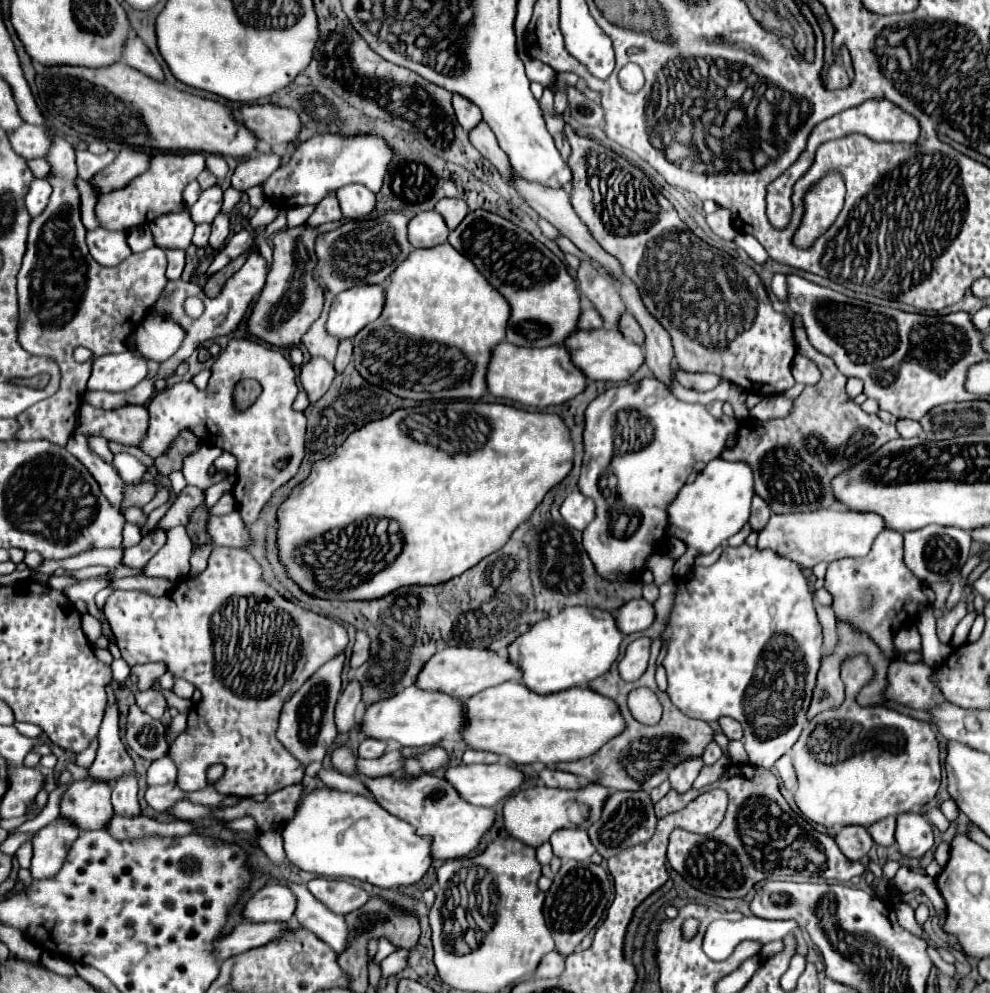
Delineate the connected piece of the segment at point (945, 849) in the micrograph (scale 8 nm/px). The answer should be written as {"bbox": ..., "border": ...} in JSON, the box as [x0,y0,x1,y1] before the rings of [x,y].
{"bbox":[933,841,949,867],"border":[[[941,841],[941,843],[935,847],[935,851],[933,851],[933,861],[939,863],[941,867],[945,867],[947,859],[949,859],[949,843]]]}

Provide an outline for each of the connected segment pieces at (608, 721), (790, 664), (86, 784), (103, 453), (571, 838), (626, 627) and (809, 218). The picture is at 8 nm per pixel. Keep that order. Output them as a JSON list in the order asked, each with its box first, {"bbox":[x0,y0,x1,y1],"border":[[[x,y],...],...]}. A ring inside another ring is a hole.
[{"bbox":[461,681,625,767],"border":[[[507,681],[465,699],[463,707],[465,727],[461,737],[467,747],[505,755],[517,765],[543,763],[551,767],[559,761],[577,761],[593,755],[625,729],[617,705],[589,687],[537,695],[517,681]]]},{"bbox":[661,545,821,769],"border":[[[749,545],[725,547],[717,563],[709,567],[695,565],[689,575],[677,577],[675,583],[677,599],[669,613],[669,623],[661,631],[661,643],[667,647],[663,659],[669,683],[667,695],[693,719],[737,719],[743,725],[743,743],[749,761],[771,769],[795,745],[807,723],[807,709],[821,665],[821,623],[801,567],[769,549],[759,551]]]},{"bbox":[59,777,113,831],"border":[[[91,777],[73,781],[61,795],[59,815],[73,821],[81,831],[107,829],[109,819],[113,819],[111,787],[95,783]]]},{"bbox":[87,435,113,465],"border":[[[91,435],[91,437],[87,437],[87,441],[89,441],[89,447],[93,449],[93,453],[97,453],[101,459],[105,459],[109,465],[113,465],[113,453],[109,451],[105,439],[97,439],[95,435]]]},{"bbox":[551,829,595,861],"border":[[[559,829],[551,835],[551,845],[553,853],[565,861],[567,859],[583,861],[595,853],[593,843],[589,841],[587,831],[583,829]]]},{"bbox":[615,599,653,635],"border":[[[645,599],[623,603],[623,607],[617,609],[615,619],[617,627],[623,635],[631,635],[637,631],[645,631],[653,623],[653,605]]]},{"bbox":[793,173,845,247],"border":[[[839,173],[827,175],[815,189],[805,197],[805,217],[795,233],[793,243],[797,247],[809,247],[839,215],[843,207],[845,185]]]}]

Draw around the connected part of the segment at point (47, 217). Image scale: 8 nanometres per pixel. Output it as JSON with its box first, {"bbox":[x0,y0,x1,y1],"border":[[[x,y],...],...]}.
{"bbox":[17,131,167,447],"border":[[[49,131],[49,135],[51,147],[45,161],[51,167],[49,183],[53,193],[45,211],[29,223],[27,253],[23,257],[23,267],[17,273],[19,343],[31,355],[49,357],[59,365],[61,387],[53,397],[43,399],[17,415],[17,439],[45,439],[65,447],[77,427],[77,411],[81,407],[79,397],[83,397],[91,375],[91,363],[77,363],[73,359],[73,349],[83,345],[97,357],[127,351],[125,339],[141,325],[141,319],[167,283],[167,259],[159,247],[141,251],[139,257],[127,257],[115,267],[101,267],[89,255],[85,245],[87,231],[79,211],[79,191],[75,187],[75,149],[69,141],[57,137],[57,133]]]}

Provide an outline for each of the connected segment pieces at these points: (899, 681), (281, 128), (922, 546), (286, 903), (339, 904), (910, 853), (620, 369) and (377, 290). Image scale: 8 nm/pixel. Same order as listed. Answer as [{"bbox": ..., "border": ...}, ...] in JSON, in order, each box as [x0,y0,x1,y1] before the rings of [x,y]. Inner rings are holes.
[{"bbox":[883,661,945,709],"border":[[[891,661],[887,667],[887,687],[883,691],[885,701],[901,703],[911,709],[925,709],[945,701],[941,691],[929,681],[931,671],[933,669],[923,661]]]},{"bbox":[233,103,301,151],"border":[[[265,103],[265,105],[243,105],[233,111],[237,123],[245,123],[259,141],[267,143],[273,151],[285,151],[285,145],[297,139],[301,121],[293,109]]]},{"bbox":[903,525,973,583],"border":[[[929,525],[919,531],[909,531],[903,535],[905,535],[905,565],[925,583],[955,579],[971,553],[971,541],[973,541],[971,533],[957,527]]]},{"bbox":[243,887,295,923],"border":[[[263,887],[243,907],[243,917],[253,923],[289,921],[295,911],[293,893],[287,887]]]},{"bbox":[313,877,369,915],"border":[[[323,877],[313,879],[313,897],[317,897],[337,915],[347,915],[369,901],[365,889],[347,881],[329,881]]]},{"bbox":[895,813,933,857],"border":[[[903,813],[897,817],[895,843],[905,857],[923,857],[933,847],[933,827],[919,813]]]},{"bbox":[563,329,645,381],"border":[[[591,329],[591,331],[573,331],[569,339],[565,339],[563,347],[567,347],[569,355],[573,357],[573,365],[585,371],[589,381],[627,381],[631,373],[635,373],[641,363],[645,361],[643,349],[635,343],[629,343],[619,331],[615,329]]]},{"bbox":[325,285,385,339],"border":[[[379,285],[351,287],[333,299],[325,329],[329,335],[341,339],[353,339],[365,325],[381,315],[385,303],[385,291]]]}]

